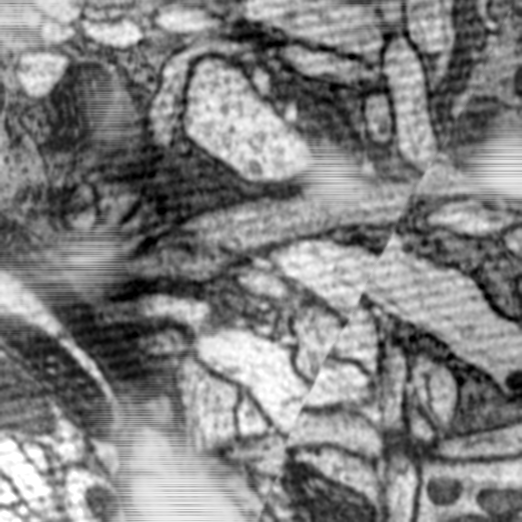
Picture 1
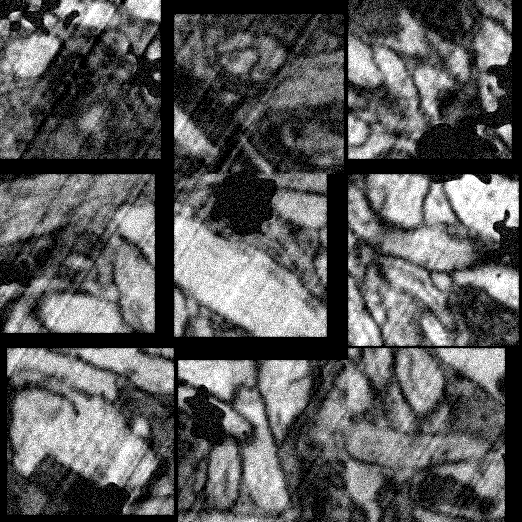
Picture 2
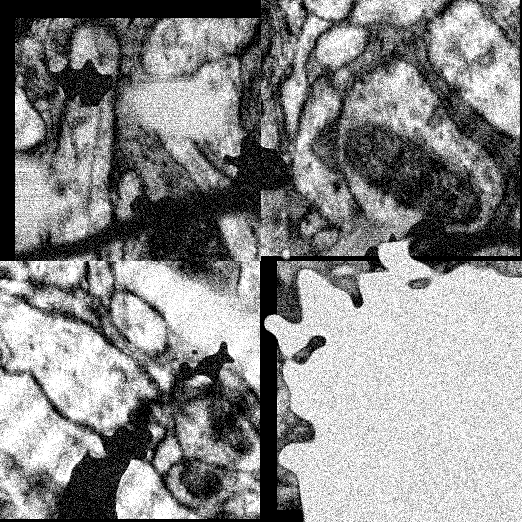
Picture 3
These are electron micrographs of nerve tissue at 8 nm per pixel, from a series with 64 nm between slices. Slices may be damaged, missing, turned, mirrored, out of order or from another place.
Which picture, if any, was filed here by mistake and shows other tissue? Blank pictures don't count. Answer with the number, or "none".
none

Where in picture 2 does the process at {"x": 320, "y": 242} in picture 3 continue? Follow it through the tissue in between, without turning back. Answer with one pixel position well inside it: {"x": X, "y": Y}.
{"x": 240, "y": 63}

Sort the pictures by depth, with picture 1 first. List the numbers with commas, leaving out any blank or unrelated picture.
1, 2, 3

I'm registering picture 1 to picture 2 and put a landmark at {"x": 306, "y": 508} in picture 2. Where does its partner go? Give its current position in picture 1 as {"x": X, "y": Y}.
{"x": 473, "y": 147}

